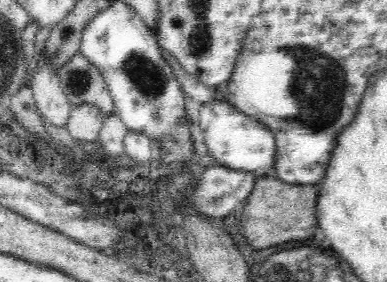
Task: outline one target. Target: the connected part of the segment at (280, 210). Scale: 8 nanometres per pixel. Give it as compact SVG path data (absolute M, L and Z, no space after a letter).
M271 176L257 178L253 192L243 206L241 222L243 234L253 248L269 248L275 244L287 244L291 240L305 240L315 234L317 222L317 186L291 186Z

